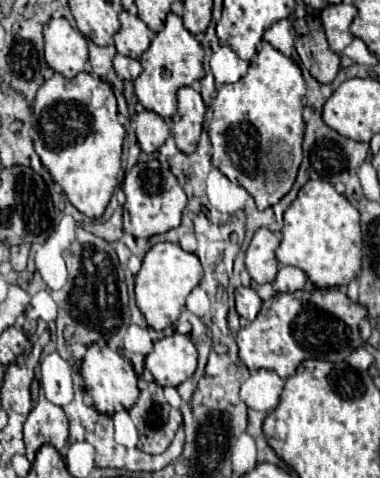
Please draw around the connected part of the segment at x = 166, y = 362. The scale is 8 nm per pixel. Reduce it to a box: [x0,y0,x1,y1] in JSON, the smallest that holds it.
[145,332,197,386]

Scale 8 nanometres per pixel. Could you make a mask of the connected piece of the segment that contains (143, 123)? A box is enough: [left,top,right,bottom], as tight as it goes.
[135,110,169,152]

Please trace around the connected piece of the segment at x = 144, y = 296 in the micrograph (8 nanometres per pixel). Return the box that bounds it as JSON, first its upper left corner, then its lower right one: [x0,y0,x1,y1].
[135,242,203,330]

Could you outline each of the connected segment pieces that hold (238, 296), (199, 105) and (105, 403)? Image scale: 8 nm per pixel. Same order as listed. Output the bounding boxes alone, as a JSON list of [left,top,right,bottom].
[[235,286,263,320],[171,86,205,154],[81,344,139,414]]

